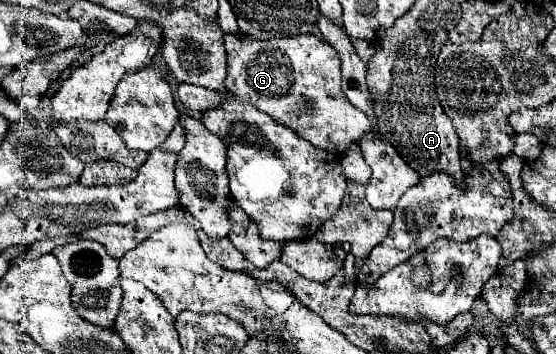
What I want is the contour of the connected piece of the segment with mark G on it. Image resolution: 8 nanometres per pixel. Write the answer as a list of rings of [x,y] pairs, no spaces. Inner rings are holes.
[[[237,33],[225,35],[223,41],[227,51],[227,93],[291,127],[315,147],[327,153],[343,153],[371,129],[371,121],[347,101],[341,89],[341,63],[335,49],[319,37],[303,33],[289,39],[257,41]],[[307,101],[313,103],[313,111],[307,109]]]

